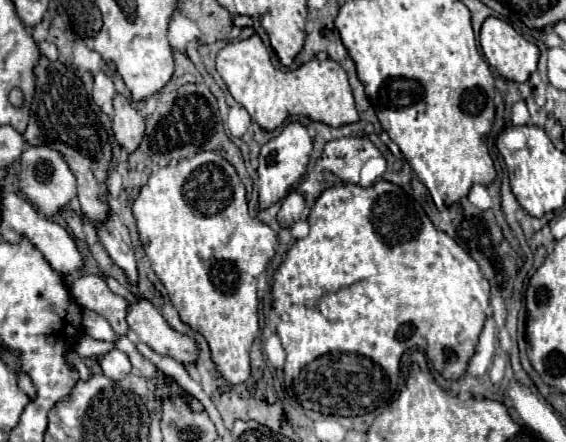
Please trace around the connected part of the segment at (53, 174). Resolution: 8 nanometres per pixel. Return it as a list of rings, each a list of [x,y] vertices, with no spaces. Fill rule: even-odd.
[[[31,146],[21,156],[21,172],[19,172],[19,188],[29,198],[29,202],[41,210],[45,216],[55,216],[63,206],[67,206],[75,196],[75,176],[67,168],[63,156],[47,146]]]

